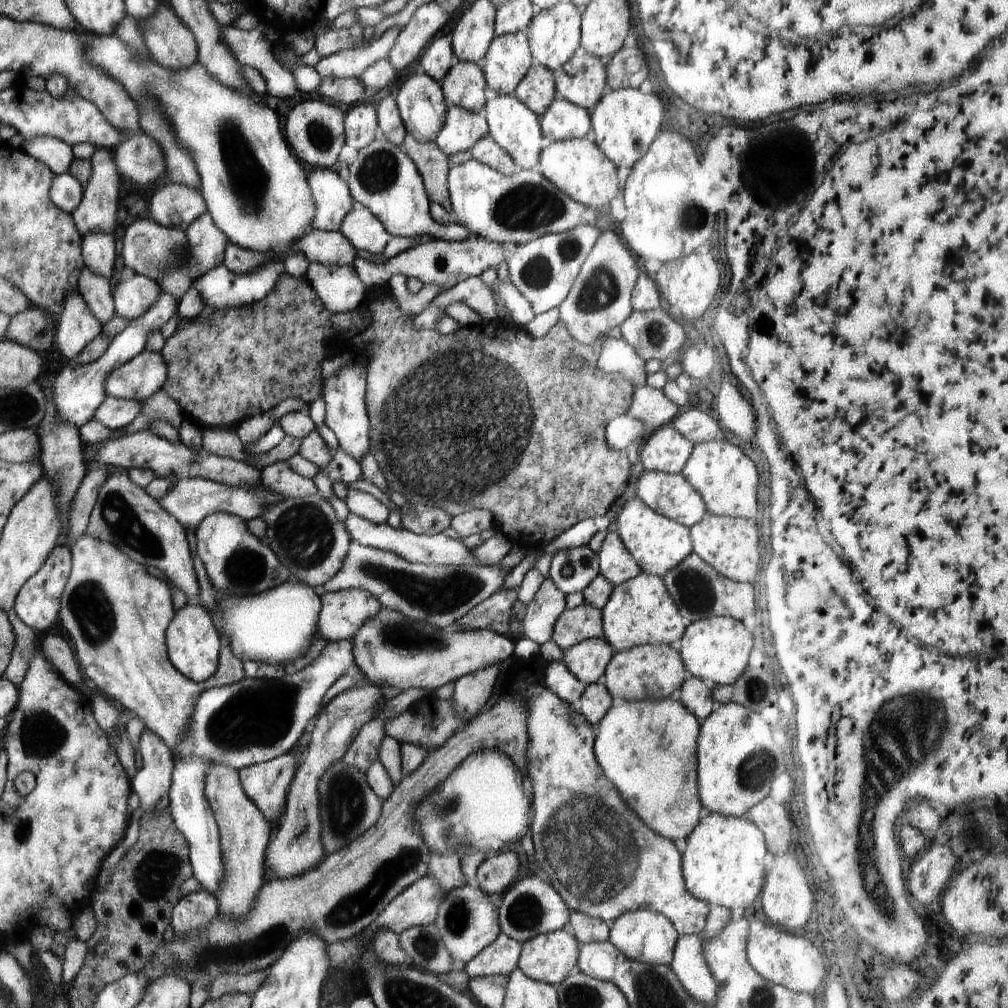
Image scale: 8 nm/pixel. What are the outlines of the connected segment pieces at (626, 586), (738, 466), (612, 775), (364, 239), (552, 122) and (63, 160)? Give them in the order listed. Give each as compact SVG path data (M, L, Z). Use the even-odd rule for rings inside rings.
M644 571L614 587L601 611L603 614L602 638L608 641L615 653L648 643L670 645L682 638L687 627L671 594L668 594L663 577Z
M722 437L694 444L681 473L700 494L707 510L712 514L730 518L755 518L758 512L758 472L754 468L754 462L738 446L729 444Z
M676 697L613 701L596 726L594 754L604 776L655 833L670 839L687 838L699 821L695 767L698 720Z
M356 201L338 231L362 256L380 255L392 238L378 217Z
M553 100L539 119L541 133L554 141L584 138L591 127L591 114L568 100Z
M36 136L23 148L30 156L42 161L52 172L58 174L68 173L75 156L72 147L60 138L52 136Z

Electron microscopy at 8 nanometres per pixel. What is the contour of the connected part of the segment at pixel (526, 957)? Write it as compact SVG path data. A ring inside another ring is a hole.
M569 928L539 934L522 944L518 968L532 980L542 981L556 987L566 976L577 969L579 945Z

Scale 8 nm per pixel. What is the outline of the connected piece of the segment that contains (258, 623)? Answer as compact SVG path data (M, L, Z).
M291 579L282 583L282 586L278 586L278 588L274 588L274 590L270 590L270 592L264 592L264 594L260 594L258 598L254 596L254 598L248 598L248 596L230 596L230 594L224 594L224 592L218 592L216 588L213 588L216 597L216 604L214 605L214 612L212 612L213 622L216 624L217 631L219 634L222 634L222 639L233 650L234 656L239 658L241 661L243 660L252 660L252 662L258 662L258 660L262 660L262 662L268 662L268 664L280 664L284 666L286 662L294 662L298 656L300 658L304 657L302 654L308 650L308 646L312 646L312 642L314 642L314 638L317 637L318 634L318 619L320 610L322 608L322 603L320 602L320 595L316 594L312 587L309 584L299 582L298 580Z

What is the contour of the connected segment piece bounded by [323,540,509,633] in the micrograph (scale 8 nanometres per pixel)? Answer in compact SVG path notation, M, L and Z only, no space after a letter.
M350 542L340 572L326 582L326 592L348 589L366 590L381 606L402 612L403 616L429 625L433 633L450 627L483 600L503 588L508 570L500 565L444 566L412 563L392 552Z

